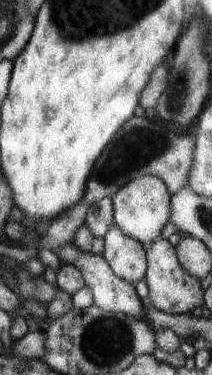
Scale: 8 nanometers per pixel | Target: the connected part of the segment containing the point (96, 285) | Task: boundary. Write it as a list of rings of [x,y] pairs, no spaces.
[[[73,242],[64,245],[58,253],[58,259],[62,264],[74,264],[74,267],[80,269],[82,273],[85,286],[92,291],[94,297],[94,305],[100,307],[102,310],[120,312],[128,317],[142,317],[144,318],[145,302],[136,294],[135,284],[131,284],[129,281],[124,281],[119,278],[117,274],[110,269],[109,262],[106,258],[100,255],[94,255],[94,253],[84,253],[80,251]]]

